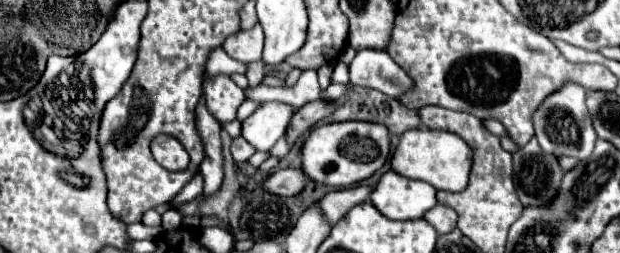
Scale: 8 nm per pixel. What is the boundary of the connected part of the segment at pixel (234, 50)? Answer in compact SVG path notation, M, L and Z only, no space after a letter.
M256 25L250 30L240 30L229 36L222 47L236 61L258 61L262 55L262 27Z

